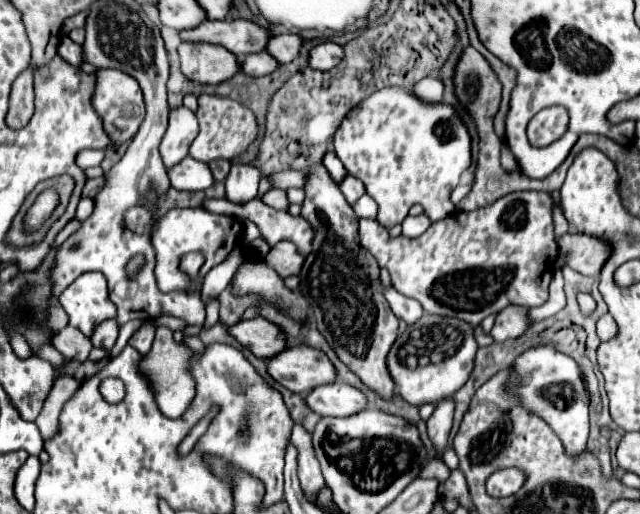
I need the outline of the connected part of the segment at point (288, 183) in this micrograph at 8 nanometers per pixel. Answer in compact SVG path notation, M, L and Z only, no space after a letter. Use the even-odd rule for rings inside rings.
M281 171L275 175L269 175L269 183L273 187L289 189L289 187L303 187L305 185L305 171Z

